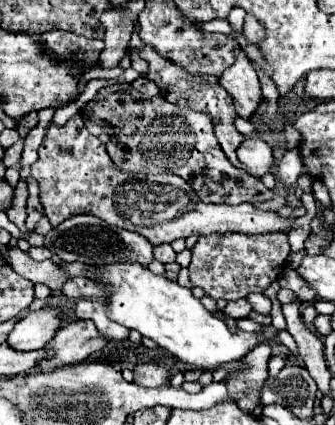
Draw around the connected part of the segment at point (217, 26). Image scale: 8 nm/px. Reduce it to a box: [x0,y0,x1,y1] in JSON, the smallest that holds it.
[199,19,243,43]

